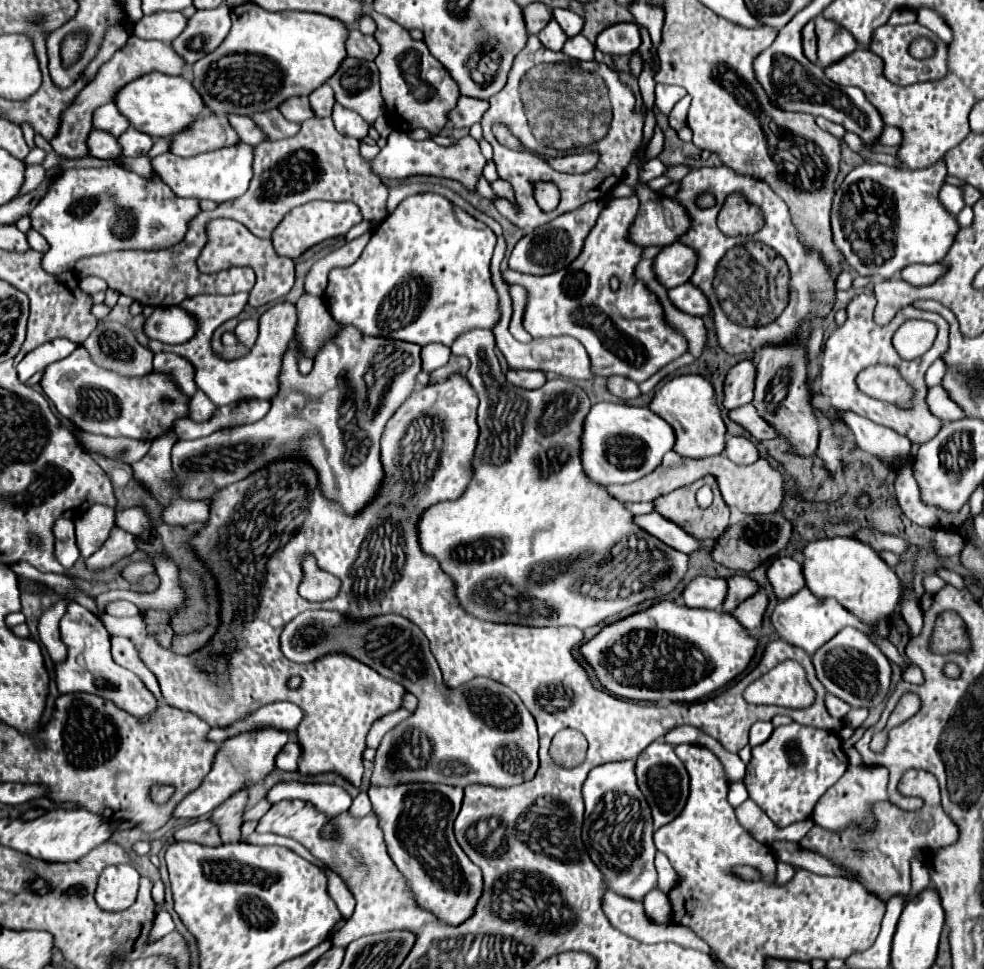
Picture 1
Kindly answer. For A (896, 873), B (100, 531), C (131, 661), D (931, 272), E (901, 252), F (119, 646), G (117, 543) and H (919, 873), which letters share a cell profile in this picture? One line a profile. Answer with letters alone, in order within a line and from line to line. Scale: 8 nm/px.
A
B
C F
D
E
G
H

